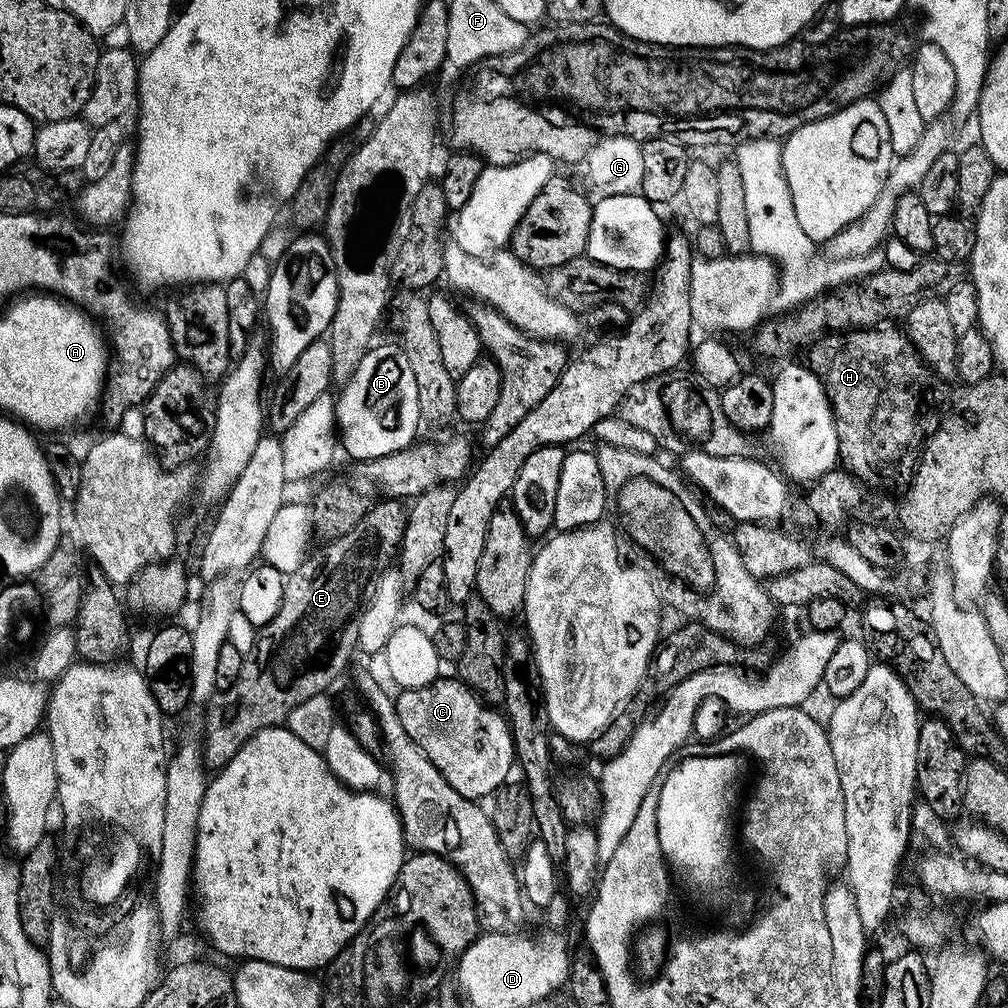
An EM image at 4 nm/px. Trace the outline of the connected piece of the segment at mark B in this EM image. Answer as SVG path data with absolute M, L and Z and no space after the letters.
M399 343L380 344L369 348L362 358L358 370L343 385L341 396L336 400L336 427L342 448L349 452L353 461L373 460L386 454L394 454L407 448L417 439L416 427L422 424L418 410L418 385L414 383L414 374L410 371L410 362Z

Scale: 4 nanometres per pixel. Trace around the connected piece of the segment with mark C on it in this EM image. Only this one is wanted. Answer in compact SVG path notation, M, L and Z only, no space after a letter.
M439 678L421 688L405 688L399 694L395 697L398 722L462 798L480 802L483 796L491 797L503 787L511 777L512 766L514 770L516 750L509 722L495 707L485 704L456 678Z

